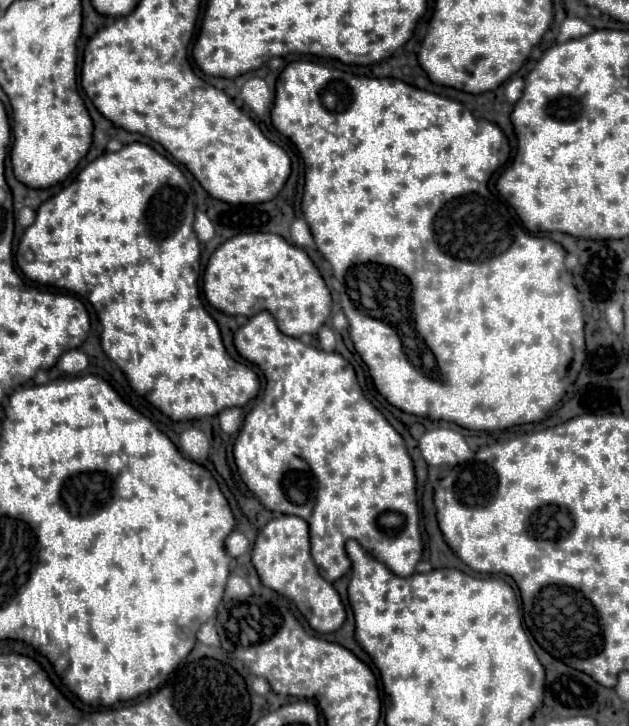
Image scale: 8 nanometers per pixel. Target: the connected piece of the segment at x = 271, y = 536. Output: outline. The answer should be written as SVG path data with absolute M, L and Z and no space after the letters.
M279 516L267 522L267 526L259 532L253 548L253 566L261 578L261 582L275 592L291 598L301 614L307 618L309 626L321 634L335 632L347 618L343 600L339 592L327 582L313 558L311 558L311 544L309 544L309 524L299 516Z

